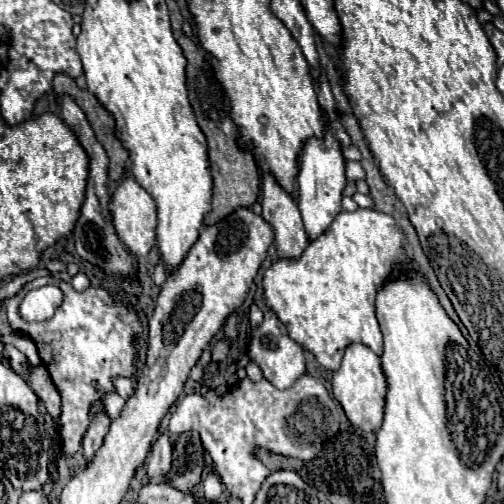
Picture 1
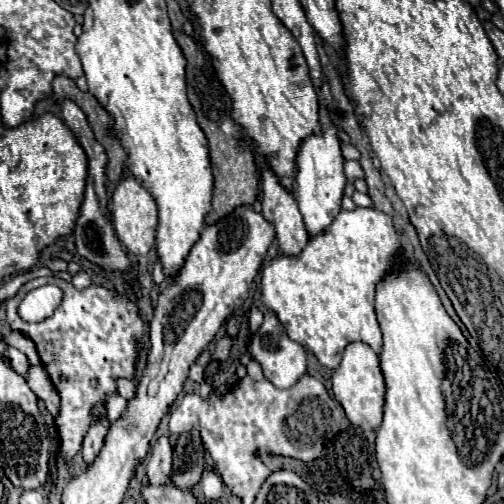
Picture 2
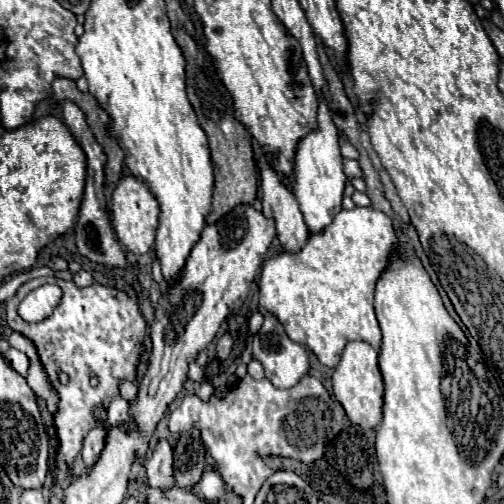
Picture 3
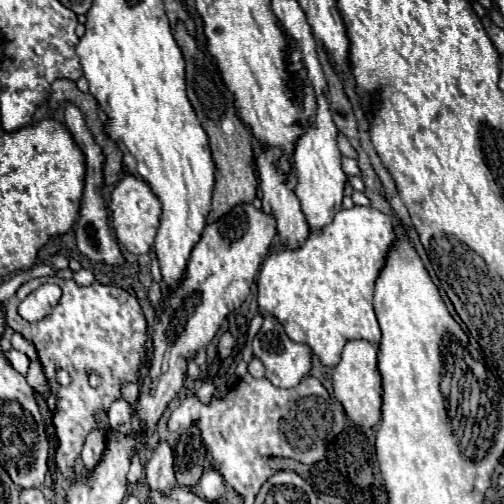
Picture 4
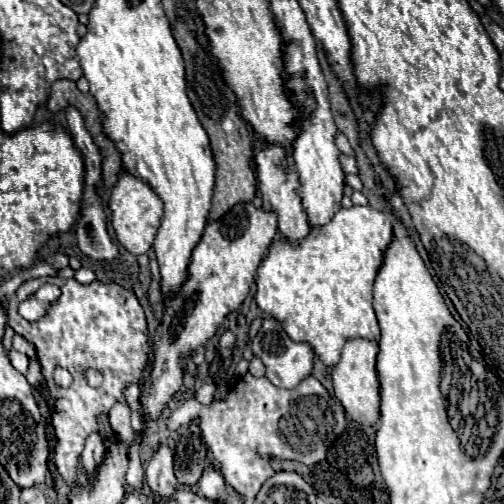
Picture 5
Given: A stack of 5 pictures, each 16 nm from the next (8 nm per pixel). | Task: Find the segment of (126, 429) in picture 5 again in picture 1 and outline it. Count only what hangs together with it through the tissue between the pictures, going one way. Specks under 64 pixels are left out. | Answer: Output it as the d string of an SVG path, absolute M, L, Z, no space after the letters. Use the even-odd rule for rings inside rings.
M104 394L104 406L106 406L106 412L110 418L116 418L120 416L120 412L124 410L124 404L126 400L118 394Z

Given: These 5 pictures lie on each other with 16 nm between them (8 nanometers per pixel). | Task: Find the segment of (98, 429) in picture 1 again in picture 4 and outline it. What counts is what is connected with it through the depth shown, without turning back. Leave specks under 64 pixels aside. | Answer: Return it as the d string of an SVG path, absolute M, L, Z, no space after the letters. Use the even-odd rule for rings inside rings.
M100 430L92 432L88 438L86 438L86 444L84 444L84 450L82 450L82 462L86 466L88 472L92 472L96 468L96 464L100 462L102 454L104 454L104 434Z

